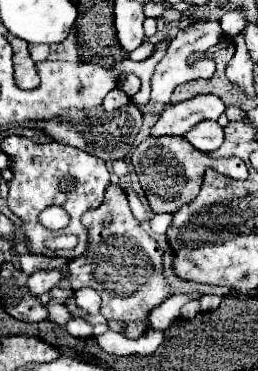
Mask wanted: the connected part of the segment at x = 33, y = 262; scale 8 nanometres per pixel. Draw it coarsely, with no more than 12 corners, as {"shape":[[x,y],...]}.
{"shape":[[21,254],[19,264],[25,274],[41,268],[61,268],[63,258]]}

